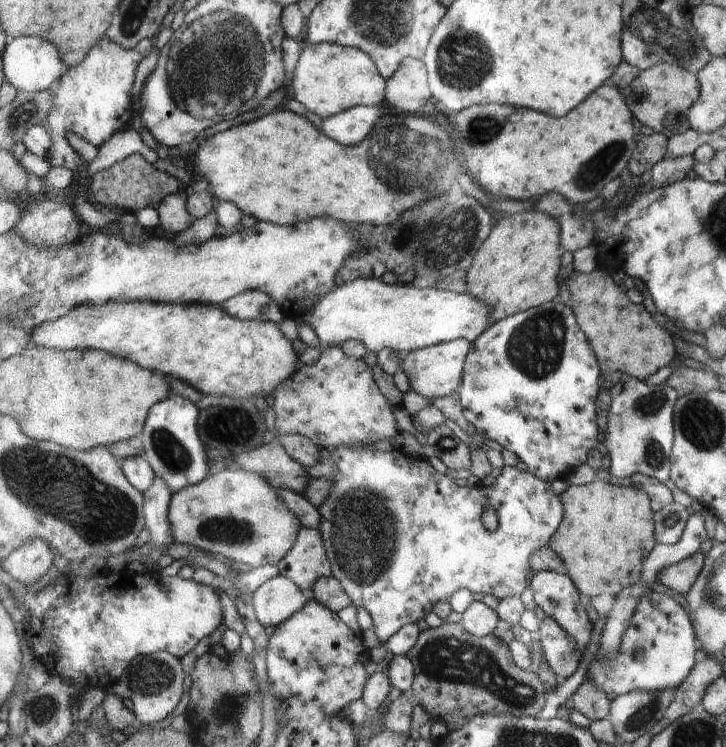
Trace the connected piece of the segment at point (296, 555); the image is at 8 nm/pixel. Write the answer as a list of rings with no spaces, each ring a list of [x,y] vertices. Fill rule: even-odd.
[[[302,526],[296,544],[277,567],[280,575],[293,579],[305,593],[322,577],[333,576],[321,531]]]

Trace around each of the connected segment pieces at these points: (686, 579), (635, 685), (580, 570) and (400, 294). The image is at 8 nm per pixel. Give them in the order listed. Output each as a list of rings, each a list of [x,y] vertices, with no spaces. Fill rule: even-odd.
[[[698,550],[694,556],[667,566],[663,571],[658,572],[656,581],[668,586],[670,590],[686,596],[694,581],[700,576],[704,564],[705,555]]]
[[[648,588],[639,598],[631,624],[622,637],[619,655],[611,663],[596,659],[590,664],[588,677],[611,701],[633,690],[660,693],[677,688],[700,656],[696,628],[684,609],[672,596]]]
[[[600,475],[588,486],[570,485],[560,497],[565,506],[564,520],[553,534],[549,547],[563,560],[563,571],[573,579],[574,586],[590,597],[598,594],[616,596],[626,587],[638,583],[649,554],[658,544],[656,519],[649,494],[626,482],[616,482]]]
[[[357,278],[344,285],[336,285],[335,289],[324,295],[308,313],[294,320],[299,327],[302,323],[309,325],[323,346],[338,345],[349,340],[362,341],[368,351],[378,352],[380,349],[392,349],[401,355],[413,353],[418,349],[465,338],[471,344],[485,332],[490,320],[490,310],[484,302],[468,296],[456,294],[454,291],[443,291],[434,287],[418,288],[412,284],[395,282],[387,284],[379,278]]]

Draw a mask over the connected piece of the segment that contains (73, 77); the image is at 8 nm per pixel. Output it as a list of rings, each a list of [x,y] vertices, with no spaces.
[[[102,38],[102,42],[98,42],[98,46],[90,50],[90,58],[65,71],[60,78],[59,87],[54,91],[54,106],[45,123],[51,136],[46,158],[48,166],[62,166],[76,172],[76,168],[87,160],[87,156],[79,155],[68,144],[68,133],[76,133],[82,142],[97,148],[108,142],[117,132],[130,127],[132,74],[140,58],[148,56],[152,48],[155,46],[150,39],[142,40],[134,49],[126,49],[118,43]]]

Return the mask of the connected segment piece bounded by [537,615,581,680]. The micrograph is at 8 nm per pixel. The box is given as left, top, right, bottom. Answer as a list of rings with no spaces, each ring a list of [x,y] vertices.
[[[546,615],[541,620],[537,634],[541,640],[545,660],[556,678],[568,678],[578,668],[581,658],[568,633],[556,620]]]

